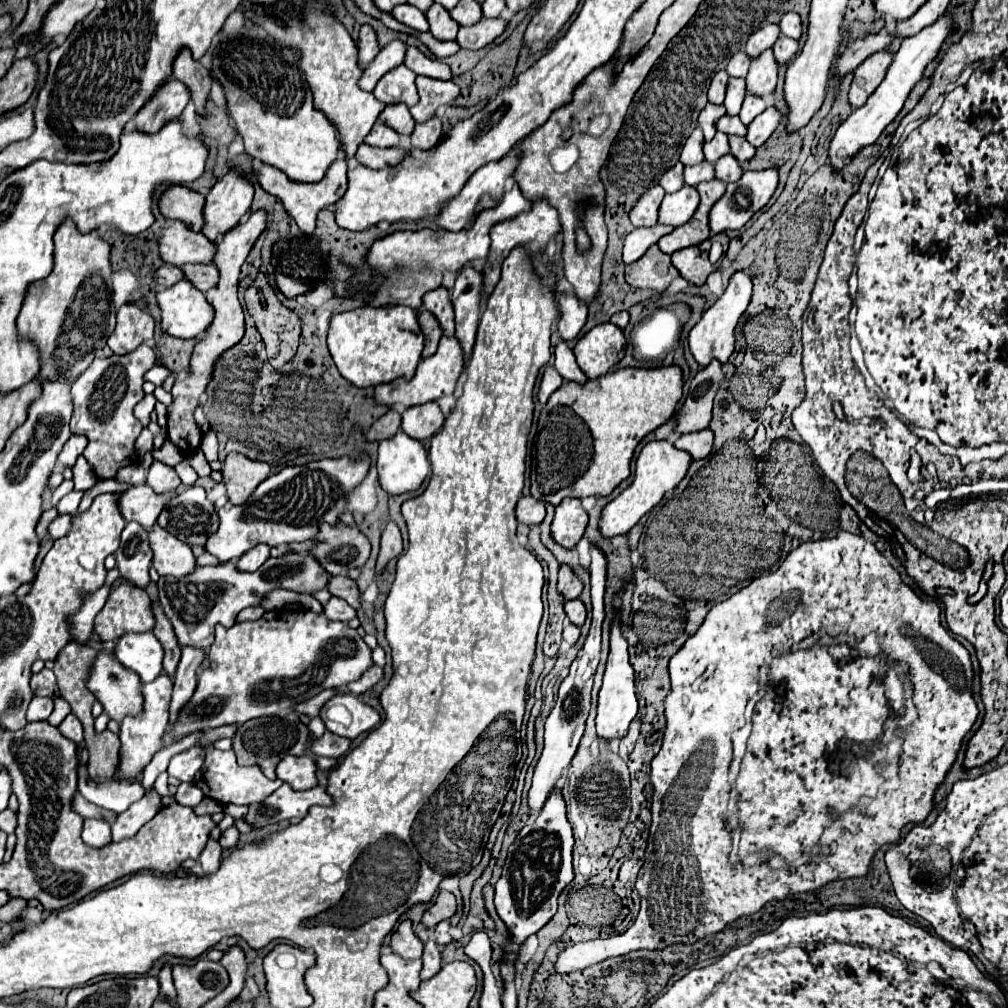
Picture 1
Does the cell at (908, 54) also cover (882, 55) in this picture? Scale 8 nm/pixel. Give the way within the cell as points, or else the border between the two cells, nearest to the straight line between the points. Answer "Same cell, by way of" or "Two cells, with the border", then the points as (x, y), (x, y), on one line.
Two cells, with the border (861, 106), (873, 94), (877, 86), (881, 84), (882, 79), (885, 79), (886, 71), (888, 71), (889, 66), (893, 63), (894, 53)

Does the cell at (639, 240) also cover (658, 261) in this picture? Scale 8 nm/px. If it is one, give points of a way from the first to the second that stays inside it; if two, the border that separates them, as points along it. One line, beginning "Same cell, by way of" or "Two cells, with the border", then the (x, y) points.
Two cells, with the border (626, 265), (639, 260), (653, 244), (658, 243)

